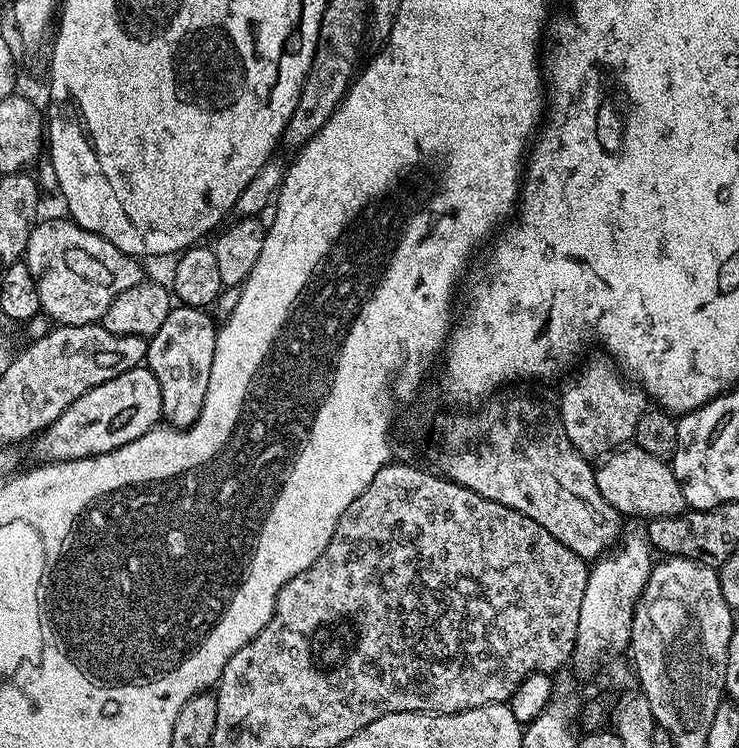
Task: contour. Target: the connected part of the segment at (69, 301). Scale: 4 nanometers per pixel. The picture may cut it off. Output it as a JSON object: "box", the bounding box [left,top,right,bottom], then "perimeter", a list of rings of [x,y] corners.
{"box":[22,219,145,325],"perimeter":[[[71,219],[33,223],[24,244],[22,263],[36,280],[43,315],[57,325],[94,324],[103,321],[106,310],[122,290],[145,283],[139,259],[127,256],[106,238],[82,230]]]}

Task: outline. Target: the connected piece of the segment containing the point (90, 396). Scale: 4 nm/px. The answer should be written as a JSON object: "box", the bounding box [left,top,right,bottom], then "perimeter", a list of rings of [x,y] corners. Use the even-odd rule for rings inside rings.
{"box":[42,366,162,461],"perimeter":[[[141,366],[94,386],[82,398],[75,400],[52,425],[42,433],[44,452],[49,461],[81,460],[87,456],[101,456],[116,448],[142,438],[150,429],[157,427],[162,420],[162,390],[158,378]]]}

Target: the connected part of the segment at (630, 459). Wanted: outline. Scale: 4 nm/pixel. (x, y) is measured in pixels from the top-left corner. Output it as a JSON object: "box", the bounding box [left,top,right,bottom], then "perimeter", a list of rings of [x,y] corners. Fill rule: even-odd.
{"box":[595,446,685,518],"perimeter":[[[635,446],[617,447],[601,460],[604,461],[601,462],[600,468],[598,464],[595,469],[596,485],[602,498],[606,498],[606,502],[610,502],[610,506],[615,508],[617,513],[630,518],[651,518],[676,516],[677,513],[685,511],[682,486],[672,472],[671,463]]]}

